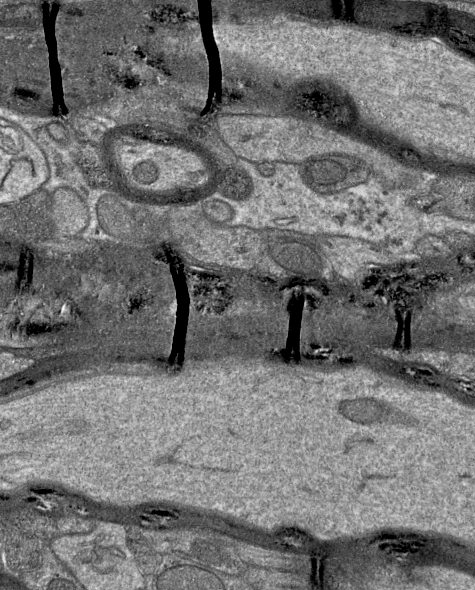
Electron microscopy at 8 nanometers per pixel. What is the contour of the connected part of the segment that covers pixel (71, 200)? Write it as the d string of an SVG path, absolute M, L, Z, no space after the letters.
M58 188L50 197L50 221L58 239L79 235L88 225L88 209L79 195L69 188Z

